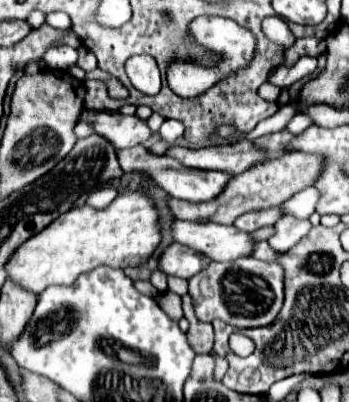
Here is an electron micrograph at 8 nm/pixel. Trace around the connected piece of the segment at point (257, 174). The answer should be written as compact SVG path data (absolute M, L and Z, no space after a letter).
M282 130L264 137L257 138L254 144L260 149L265 150L270 159L262 162L258 166L252 166L250 170L242 172L240 176L230 178L226 190L214 198L212 202L204 202L204 204L192 204L192 202L184 202L184 200L170 200L170 210L176 218L180 220L194 220L194 222L218 222L218 224L234 224L234 220L238 216L242 216L244 212L256 208L256 210L264 210L270 206L278 206L284 200L288 200L290 196L294 196L296 192L300 192L302 188L310 186L324 164L322 156L316 154L300 154L300 152L290 152L286 148L290 140L294 137L287 130Z

